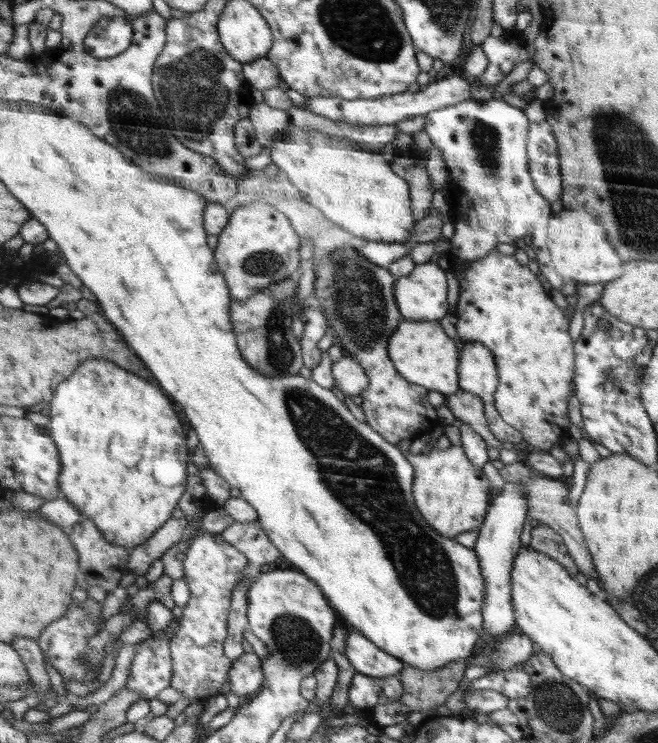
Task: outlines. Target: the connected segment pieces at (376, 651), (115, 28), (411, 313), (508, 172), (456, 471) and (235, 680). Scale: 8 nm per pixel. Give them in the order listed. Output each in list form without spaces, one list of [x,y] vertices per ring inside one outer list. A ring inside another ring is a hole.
[[[349,629],[346,636],[346,657],[356,672],[382,678],[399,674],[406,667],[400,659],[376,647],[357,629]]]
[[[119,16],[102,17],[89,30],[84,40],[85,50],[99,59],[124,52],[132,44],[132,25]]]
[[[438,260],[424,264],[417,264],[407,276],[396,279],[395,299],[402,314],[403,320],[440,320],[448,312],[448,300],[446,300],[446,274],[444,268],[438,268]]]
[[[470,98],[468,100],[464,100],[463,102],[458,102],[456,105],[446,106],[446,108],[442,108],[440,110],[434,110],[434,112],[430,112],[429,114],[424,115],[424,121],[426,122],[424,131],[432,140],[432,146],[437,146],[442,151],[442,156],[444,158],[446,168],[448,168],[448,172],[450,173],[450,177],[453,181],[453,184],[458,185],[464,191],[464,195],[459,198],[459,202],[461,205],[460,216],[458,216],[458,220],[454,221],[454,236],[449,240],[450,251],[447,256],[447,263],[451,267],[452,271],[455,273],[459,270],[459,266],[463,266],[463,264],[467,264],[467,262],[472,262],[473,260],[478,260],[479,258],[484,258],[487,254],[490,254],[491,251],[494,251],[498,244],[507,243],[507,244],[516,244],[520,245],[522,243],[522,239],[529,235],[532,238],[532,245],[534,252],[537,256],[537,262],[539,264],[539,269],[541,274],[544,275],[544,278],[548,279],[548,282],[556,288],[556,290],[560,290],[562,294],[565,296],[575,295],[577,284],[576,280],[564,278],[554,266],[552,262],[552,255],[549,253],[548,247],[548,226],[549,226],[549,218],[553,216],[550,210],[549,202],[541,195],[540,191],[537,190],[536,184],[533,182],[532,173],[529,171],[529,160],[528,160],[528,118],[524,116],[524,112],[520,110],[520,108],[514,108],[514,106],[510,106],[507,104],[502,98],[492,98],[491,101],[480,101],[474,100]]]
[[[450,445],[448,449],[430,448],[419,454],[410,454],[410,462],[414,462],[414,470],[418,470],[418,476],[414,477],[413,501],[417,505],[418,512],[429,525],[442,536],[454,539],[454,536],[462,532],[478,530],[485,522],[484,516],[488,516],[488,488],[490,481],[484,475],[482,468],[476,468],[466,456],[462,445]]]
[[[245,653],[229,670],[229,692],[239,697],[250,694],[261,687],[262,679],[261,659],[255,653]]]

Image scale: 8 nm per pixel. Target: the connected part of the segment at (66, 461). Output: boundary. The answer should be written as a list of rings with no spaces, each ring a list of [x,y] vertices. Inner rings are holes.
[[[102,358],[84,361],[76,373],[58,385],[50,408],[50,422],[45,429],[58,442],[62,450],[62,492],[84,516],[104,534],[110,544],[128,549],[140,546],[148,540],[172,516],[172,508],[179,505],[184,496],[184,474],[188,464],[186,434],[180,418],[170,406],[168,398],[150,382],[130,373],[117,363]],[[110,446],[120,448],[118,460],[110,462]]]

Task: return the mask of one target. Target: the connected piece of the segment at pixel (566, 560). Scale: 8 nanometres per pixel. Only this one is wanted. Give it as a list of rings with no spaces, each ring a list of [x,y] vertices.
[[[538,525],[531,530],[531,541],[529,544],[534,550],[553,558],[556,562],[560,562],[562,566],[574,574],[579,573],[576,563],[570,556],[569,549],[565,545],[561,534],[548,525]]]

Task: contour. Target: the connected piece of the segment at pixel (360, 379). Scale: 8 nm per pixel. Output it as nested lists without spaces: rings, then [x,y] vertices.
[[[348,354],[332,363],[331,374],[336,388],[343,392],[345,396],[359,395],[368,386],[366,370],[361,368]]]

